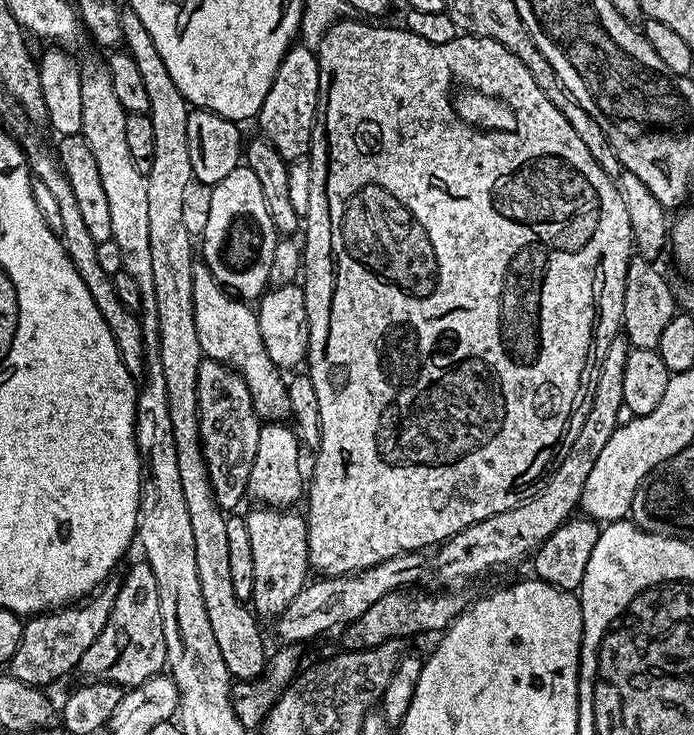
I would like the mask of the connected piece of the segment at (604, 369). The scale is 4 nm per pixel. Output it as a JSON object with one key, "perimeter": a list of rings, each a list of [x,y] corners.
{"perimeter":[[[623,335],[610,342],[610,350],[606,350],[606,358],[599,361],[600,373],[596,376],[596,389],[591,389],[588,413],[582,422],[582,430],[578,430],[578,438],[574,438],[574,446],[562,458],[558,470],[546,482],[546,486],[531,500],[523,500],[510,510],[502,510],[502,514],[494,514],[477,524],[471,524],[461,532],[451,536],[435,549],[436,580],[441,589],[452,590],[463,580],[472,580],[491,568],[500,568],[503,564],[512,564],[515,560],[531,557],[558,526],[562,526],[579,509],[582,489],[586,486],[586,478],[590,474],[594,462],[598,462],[598,454],[610,442],[610,434],[617,427],[617,413],[624,404],[622,398],[622,378],[626,370],[630,345]]]}

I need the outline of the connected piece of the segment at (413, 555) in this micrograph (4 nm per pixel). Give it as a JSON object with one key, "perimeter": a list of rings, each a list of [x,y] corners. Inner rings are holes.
{"perimeter":[[[403,552],[400,556],[390,558],[386,562],[378,562],[372,568],[361,572],[354,572],[351,576],[328,576],[316,578],[304,585],[304,589],[286,606],[281,616],[275,617],[276,632],[281,636],[281,641],[292,646],[303,645],[303,640],[312,640],[323,632],[331,630],[335,624],[347,626],[366,614],[378,598],[382,598],[388,592],[403,589],[423,566],[423,555],[420,552]],[[316,580],[316,581],[315,581]]]}

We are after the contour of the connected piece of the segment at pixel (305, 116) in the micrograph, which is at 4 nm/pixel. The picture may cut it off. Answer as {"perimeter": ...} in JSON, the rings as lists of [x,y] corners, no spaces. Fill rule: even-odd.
{"perimeter":[[[297,43],[289,47],[288,53],[278,66],[278,74],[270,86],[270,94],[266,94],[266,102],[262,102],[262,110],[258,123],[263,135],[289,162],[307,157],[312,146],[312,127],[316,125],[316,113],[321,103],[320,86],[322,77],[318,70],[316,53]]]}

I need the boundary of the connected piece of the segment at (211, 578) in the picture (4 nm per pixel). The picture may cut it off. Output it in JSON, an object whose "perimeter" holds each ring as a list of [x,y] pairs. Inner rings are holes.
{"perimeter":[[[127,6],[120,9],[120,35],[123,47],[134,58],[134,62],[138,62],[138,71],[142,73],[142,83],[146,85],[146,94],[150,98],[146,115],[150,118],[150,126],[154,126],[154,158],[146,174],[146,203],[150,218],[150,263],[154,269],[154,302],[160,335],[158,351],[162,362],[162,378],[166,378],[166,402],[170,404],[170,430],[174,430],[174,450],[178,454],[178,475],[182,477],[182,494],[186,497],[186,511],[190,514],[190,527],[194,533],[194,558],[198,561],[198,583],[202,586],[202,602],[206,602],[206,615],[210,617],[210,630],[214,630],[214,639],[218,642],[218,650],[222,650],[222,662],[226,662],[226,670],[237,681],[252,682],[264,670],[266,663],[264,640],[260,637],[259,626],[256,625],[257,617],[251,607],[242,602],[242,597],[236,593],[234,582],[230,579],[230,553],[228,553],[226,538],[228,516],[224,509],[216,504],[215,490],[212,489],[211,480],[208,477],[207,462],[204,461],[199,434],[198,372],[205,354],[198,342],[198,326],[194,326],[192,236],[188,233],[187,222],[184,221],[184,199],[188,196],[188,187],[193,187],[194,184],[190,166],[190,145],[186,139],[186,122],[190,105],[178,90],[178,86],[174,86],[174,78],[170,78],[170,70],[166,70],[166,62],[162,62],[162,54],[158,54],[158,46],[154,46],[154,38],[150,38],[150,30],[146,30],[142,18],[138,18],[138,14],[134,14],[134,10]]]}

